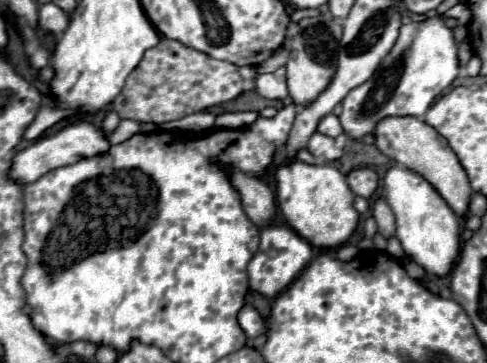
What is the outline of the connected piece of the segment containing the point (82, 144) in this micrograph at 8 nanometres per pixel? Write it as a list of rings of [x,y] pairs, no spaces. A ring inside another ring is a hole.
[[[85,120],[71,122],[65,128],[61,128],[59,134],[41,138],[37,142],[33,142],[29,148],[17,152],[13,158],[13,166],[11,166],[11,178],[15,178],[21,184],[31,184],[31,182],[39,180],[43,174],[47,174],[49,170],[75,164],[75,162],[79,162],[83,158],[91,158],[95,154],[105,154],[111,148],[109,136],[111,136],[111,132],[107,132],[99,126],[93,126],[91,122],[85,122]]]

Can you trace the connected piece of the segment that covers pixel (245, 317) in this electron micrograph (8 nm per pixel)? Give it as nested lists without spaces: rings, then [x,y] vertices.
[[[249,304],[241,308],[241,312],[237,314],[237,320],[239,320],[239,326],[241,326],[241,330],[245,332],[245,336],[249,340],[257,338],[263,332],[263,318],[261,318],[261,314],[253,306],[249,306]]]

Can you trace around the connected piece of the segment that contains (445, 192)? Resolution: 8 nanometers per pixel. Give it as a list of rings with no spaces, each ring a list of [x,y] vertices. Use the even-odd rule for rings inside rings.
[[[391,116],[383,118],[375,124],[373,130],[375,146],[393,162],[403,164],[405,168],[411,168],[419,172],[423,178],[427,178],[435,190],[443,196],[443,200],[453,208],[455,214],[465,216],[469,208],[469,196],[471,196],[471,186],[469,178],[457,158],[457,154],[451,150],[447,140],[429,124],[425,124],[419,118],[413,116]]]

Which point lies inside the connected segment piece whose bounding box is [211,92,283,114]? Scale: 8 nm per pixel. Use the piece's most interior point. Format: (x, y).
(247, 101)

